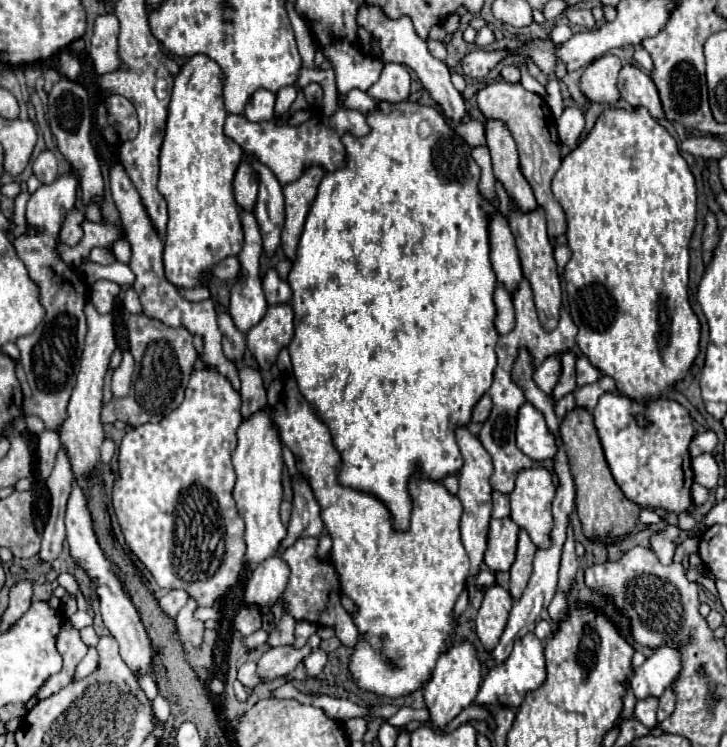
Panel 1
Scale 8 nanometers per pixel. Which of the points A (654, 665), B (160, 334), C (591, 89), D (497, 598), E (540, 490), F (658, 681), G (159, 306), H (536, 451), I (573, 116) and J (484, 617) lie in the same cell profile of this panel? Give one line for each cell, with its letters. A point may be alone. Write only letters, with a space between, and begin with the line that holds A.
A F
B
C
D J
E
G
H
I

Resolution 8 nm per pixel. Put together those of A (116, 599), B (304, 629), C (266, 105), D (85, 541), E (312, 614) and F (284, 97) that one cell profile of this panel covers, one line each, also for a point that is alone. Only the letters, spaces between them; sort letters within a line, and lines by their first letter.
A D
B
C
E
F

